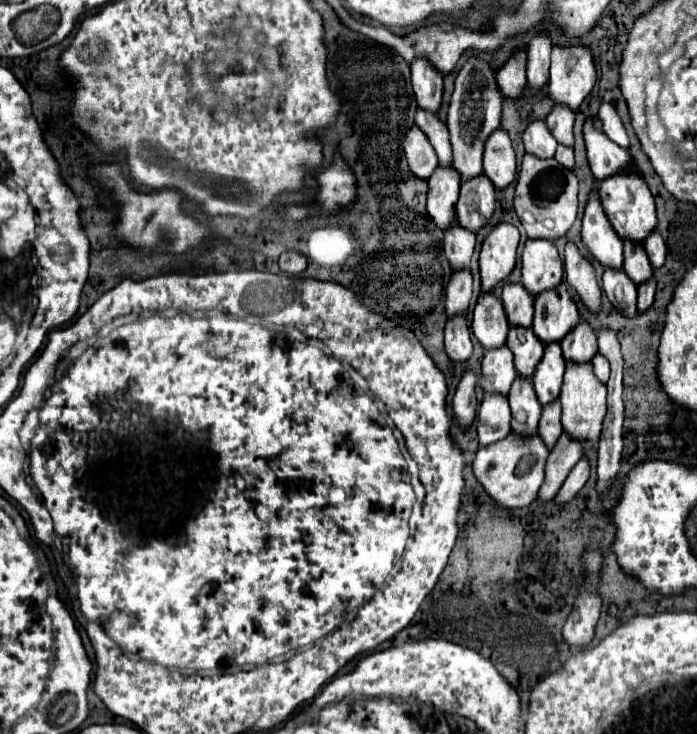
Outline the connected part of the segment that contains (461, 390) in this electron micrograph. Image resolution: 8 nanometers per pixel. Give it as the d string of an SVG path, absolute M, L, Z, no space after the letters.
M469 370L463 374L463 380L459 382L457 386L457 392L453 396L453 416L457 420L457 424L467 430L473 420L475 420L475 408L477 408L477 400L475 400L475 384L477 384L477 378L475 374Z

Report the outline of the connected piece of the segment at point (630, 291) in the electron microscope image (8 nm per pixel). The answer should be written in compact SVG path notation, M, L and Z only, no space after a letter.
M607 270L603 274L603 290L609 302L627 318L637 314L637 286L629 282L629 276L623 270Z

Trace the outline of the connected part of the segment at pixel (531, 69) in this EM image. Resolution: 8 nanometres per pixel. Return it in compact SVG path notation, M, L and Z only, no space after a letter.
M537 36L527 48L527 84L533 90L541 90L549 80L549 56L551 42L547 36Z

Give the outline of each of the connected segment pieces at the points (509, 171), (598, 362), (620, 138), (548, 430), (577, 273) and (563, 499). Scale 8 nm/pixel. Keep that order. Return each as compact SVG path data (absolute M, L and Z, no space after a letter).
M495 130L493 138L485 144L483 154L483 174L493 182L497 190L507 188L517 174L517 162L515 152L511 146L511 140L505 130Z
M597 354L597 358L593 358L593 374L597 376L597 380L601 384L607 384L607 380L609 380L609 362L605 362L605 358L601 358L601 354Z
M601 104L597 118L603 124L603 134L613 140L615 144L619 144L621 148L629 148L629 138L627 132L623 128L623 122L619 118L619 114L615 112L615 108L607 108L607 104Z
M559 400L553 402L553 406L545 406L543 414L541 414L541 422L539 422L539 436L543 440L543 444L553 450L553 446L557 444L559 436L561 436L561 404Z
M571 242L565 246L565 282L573 286L581 302L593 314L601 312L601 290L597 286L593 266Z
M581 458L581 460L575 464L575 468L569 472L569 476L567 476L567 480L563 482L561 490L557 492L555 502L557 502L557 504L567 504L567 502L571 502L571 500L577 496L577 492L585 486L587 478L589 478L589 460L587 460L587 458Z

